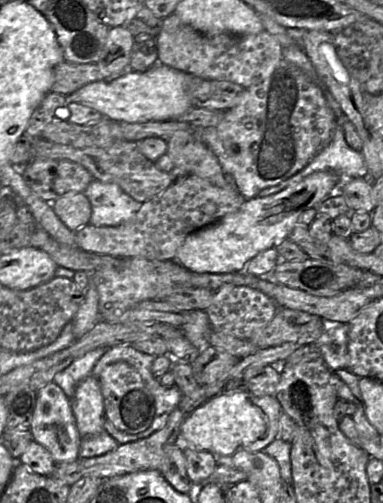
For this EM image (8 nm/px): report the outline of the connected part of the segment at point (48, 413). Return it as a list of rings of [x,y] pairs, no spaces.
[[[54,381],[36,392],[37,401],[30,426],[33,440],[46,448],[57,464],[75,461],[79,458],[82,438],[77,429],[70,399]]]

